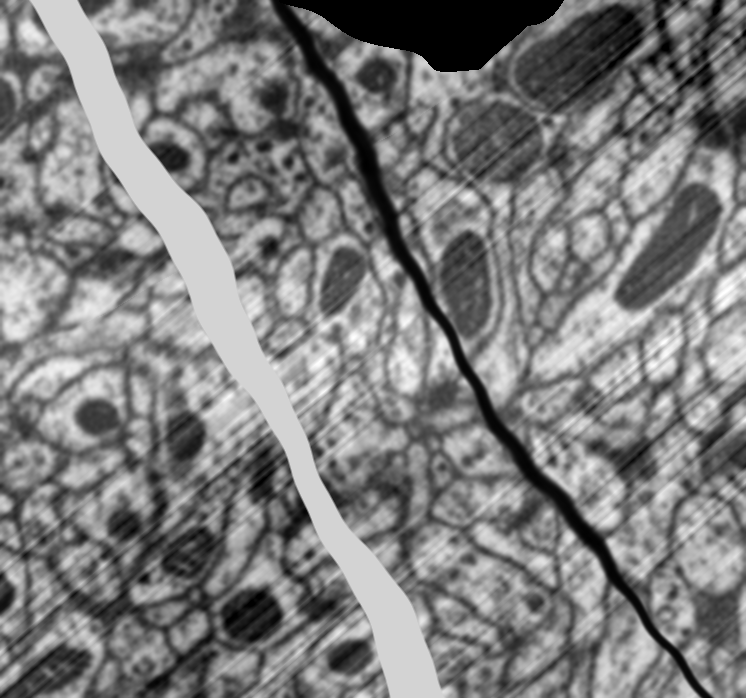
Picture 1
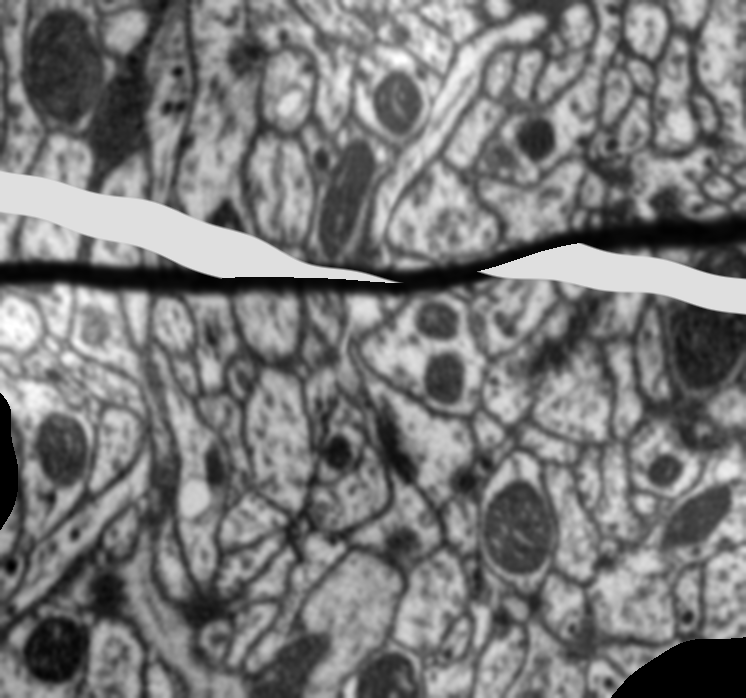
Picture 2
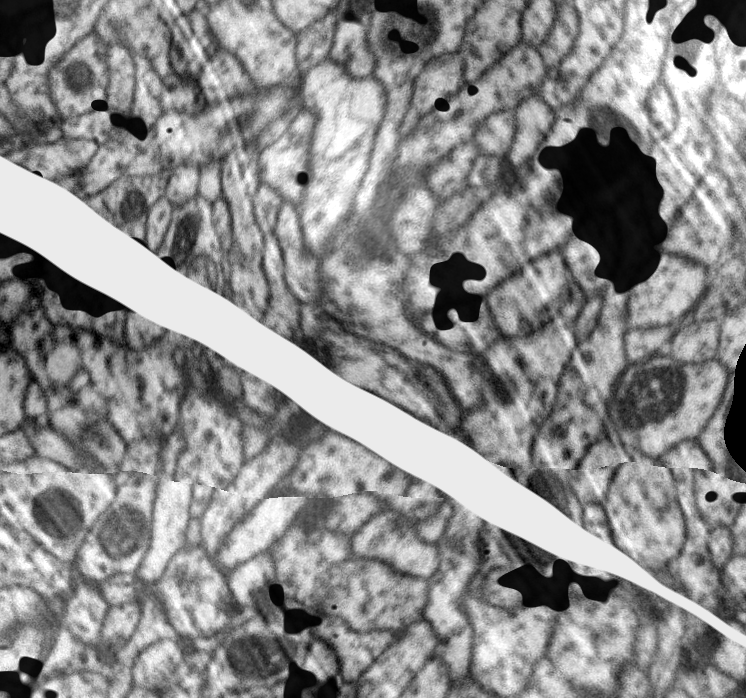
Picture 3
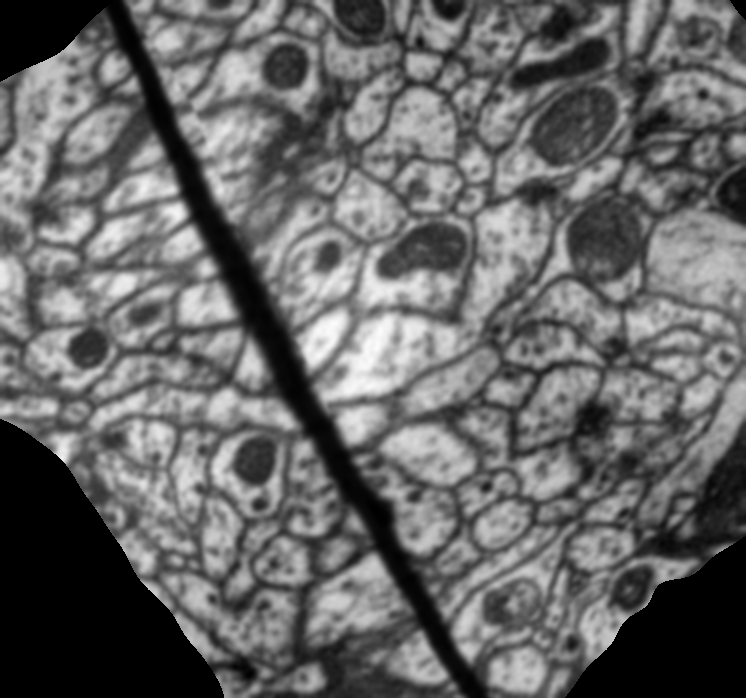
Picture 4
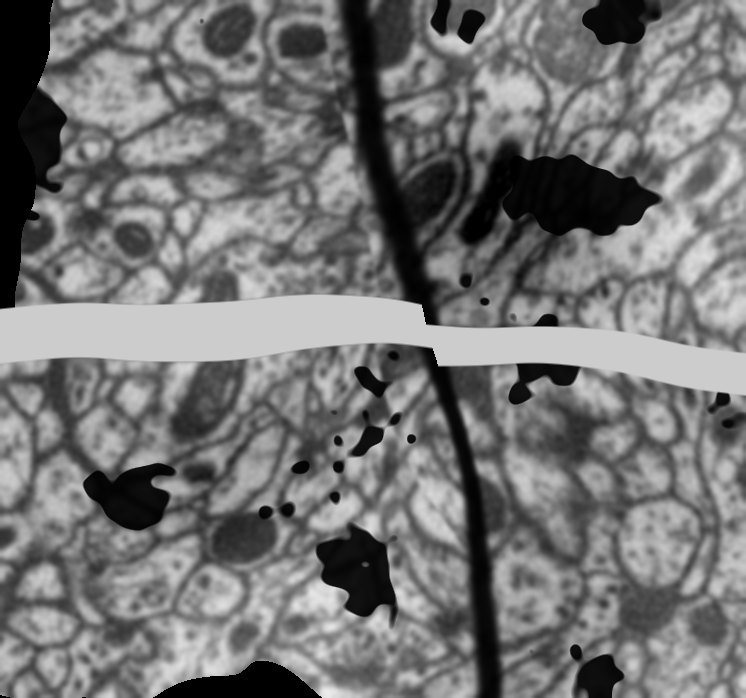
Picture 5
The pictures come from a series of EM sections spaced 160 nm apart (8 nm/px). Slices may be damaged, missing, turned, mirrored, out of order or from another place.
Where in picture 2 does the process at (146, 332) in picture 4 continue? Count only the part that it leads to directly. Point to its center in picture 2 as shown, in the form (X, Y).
(576, 23)

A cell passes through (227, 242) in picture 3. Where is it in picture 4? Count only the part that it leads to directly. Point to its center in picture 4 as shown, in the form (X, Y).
(423, 187)

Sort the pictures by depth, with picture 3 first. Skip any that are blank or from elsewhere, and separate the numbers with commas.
3, 1, 5, 4, 2

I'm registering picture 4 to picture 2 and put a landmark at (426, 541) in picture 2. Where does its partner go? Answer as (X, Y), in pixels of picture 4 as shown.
(594, 209)

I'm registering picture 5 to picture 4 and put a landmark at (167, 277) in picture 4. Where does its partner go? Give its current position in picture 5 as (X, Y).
(235, 512)

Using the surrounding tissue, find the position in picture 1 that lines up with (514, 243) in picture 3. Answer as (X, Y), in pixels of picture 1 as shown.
(605, 328)

